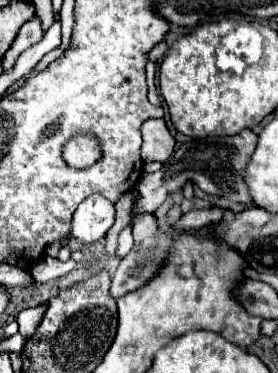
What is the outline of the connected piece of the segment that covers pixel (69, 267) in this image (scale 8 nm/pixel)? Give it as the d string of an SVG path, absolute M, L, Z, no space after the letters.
M43 257L31 269L31 275L37 284L47 283L58 276L67 275L76 267L76 262L69 259L65 262L57 258Z

